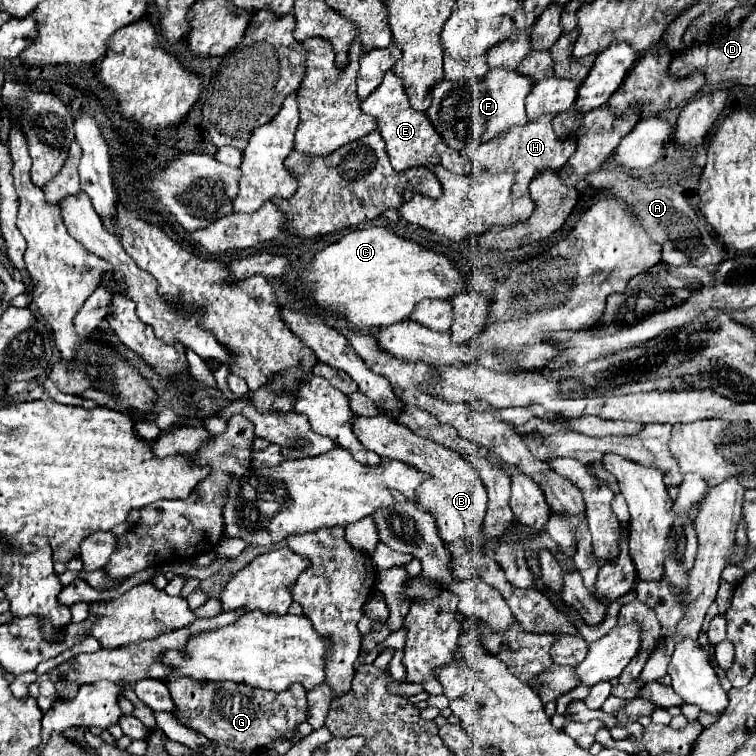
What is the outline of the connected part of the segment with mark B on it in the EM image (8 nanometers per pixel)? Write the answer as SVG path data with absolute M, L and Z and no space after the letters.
M354 416L354 432L364 448L376 452L384 460L400 460L430 476L430 480L426 480L424 486L416 490L416 498L418 504L430 510L432 518L436 520L438 536L442 542L468 540L472 542L472 548L480 546L486 514L486 488L470 462L440 444L432 444L432 440L424 440L400 422L390 420L388 416Z

